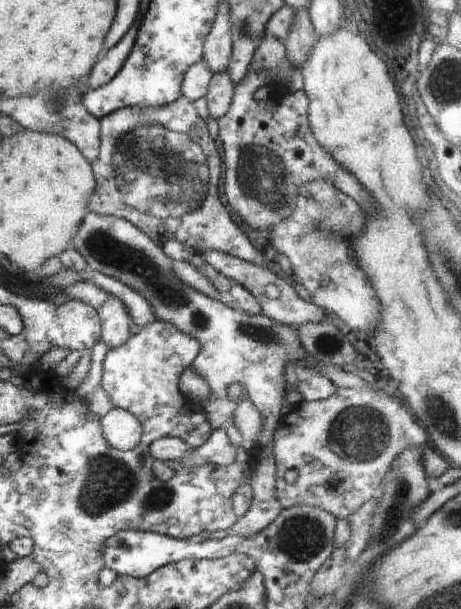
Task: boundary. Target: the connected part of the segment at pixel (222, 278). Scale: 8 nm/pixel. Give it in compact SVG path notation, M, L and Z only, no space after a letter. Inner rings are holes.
M92 211L85 214L81 227L74 235L72 244L87 262L88 269L85 272L79 273L72 269L61 272L62 262L58 256L48 258L38 272L52 286L68 288L66 292L68 292L70 298L76 298L77 301L89 304L97 310L101 322L101 340L91 349L86 348L83 352L77 349L68 350L68 356L62 362L57 363L55 371L65 380L68 380L70 388L76 390L76 398L89 406L93 394L101 388L105 354L110 349L126 344L126 341L131 337L128 329L132 322L143 325L158 319L173 324L178 330L197 340L201 346L199 355L189 367L186 367L179 378L178 386L182 394L192 397L203 405L207 404L207 399L211 393L214 400L224 402L228 384L241 382L244 384L254 406L265 416L265 429L259 441L262 446L262 456L260 456L260 462L257 462L256 468L254 468L255 474L252 475L252 482L249 482L253 488L252 505L244 516L237 517L236 522L227 532L248 536L266 528L283 509L278 502L275 491L277 466L272 457L271 446L273 434L282 417L280 408L286 403L288 386L285 376L287 374L287 364L294 362L296 367L299 364L303 366L322 362L322 364L328 366L340 366L346 372L355 374L355 366L352 363L356 360L358 353L351 343L351 338L344 335L337 328L335 322L331 322L327 318L325 310L316 303L301 299L293 285L272 273L266 266L246 262L240 257L222 251L205 250L201 253L204 264L200 265L197 270L188 261L174 261L171 259L163 251L163 247L159 247L156 242L150 240L145 232L142 232L129 220L114 215L99 215ZM207 264L210 264L218 272L214 280L207 278ZM235 283L245 286L250 291L250 294L261 306L260 313L251 315L223 302L223 296L226 293L228 294L228 290Z

